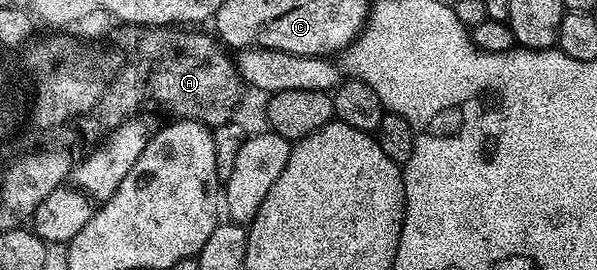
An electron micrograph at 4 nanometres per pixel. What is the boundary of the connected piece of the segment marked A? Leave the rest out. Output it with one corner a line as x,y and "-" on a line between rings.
173,26
170,32
153,32
151,36
147,36
147,44
143,44
143,56
147,56
143,68
147,72
147,84
143,84
141,94
146,101
148,98
149,101
160,104
172,117
195,120
207,127
216,128
232,121
245,86
232,53
210,31
195,31
199,30
184,30

